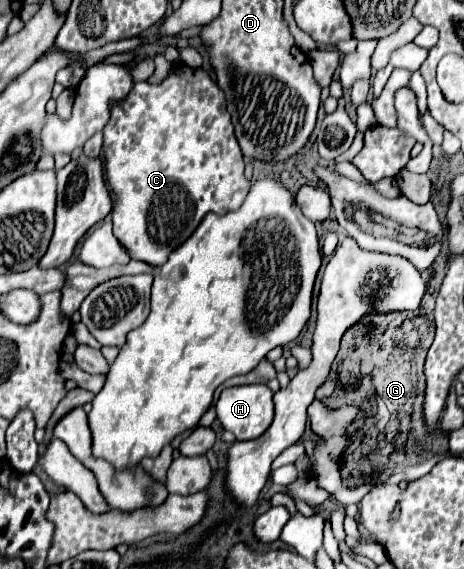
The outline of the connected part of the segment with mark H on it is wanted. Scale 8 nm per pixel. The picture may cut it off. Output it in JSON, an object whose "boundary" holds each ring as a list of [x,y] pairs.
{"boundary":[[[249,384],[249,386],[233,386],[225,388],[215,404],[217,420],[225,430],[233,432],[237,440],[251,440],[261,436],[273,420],[273,392],[267,384]]]}

